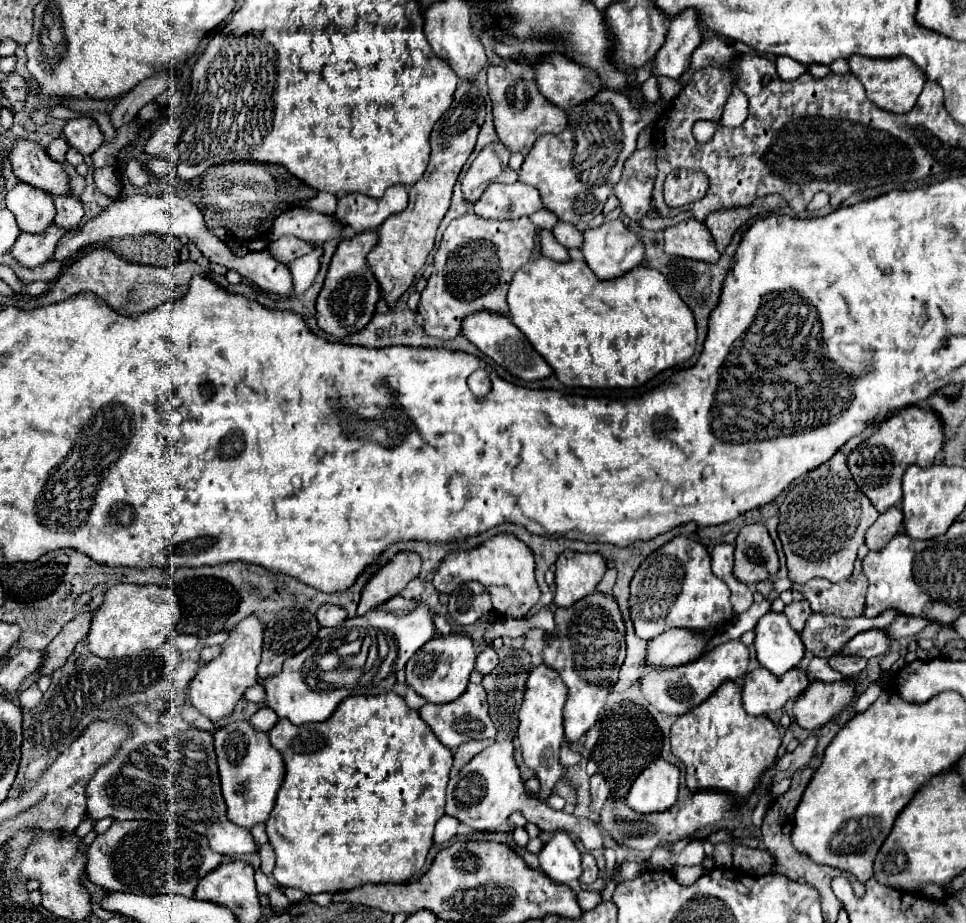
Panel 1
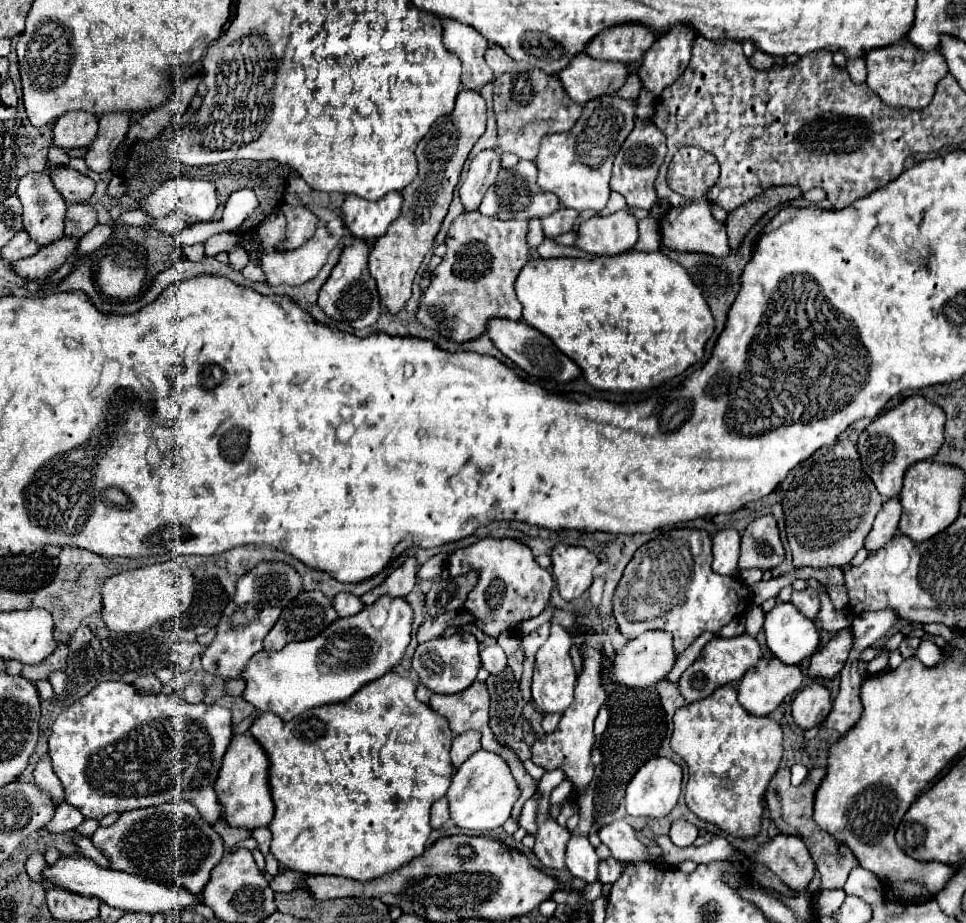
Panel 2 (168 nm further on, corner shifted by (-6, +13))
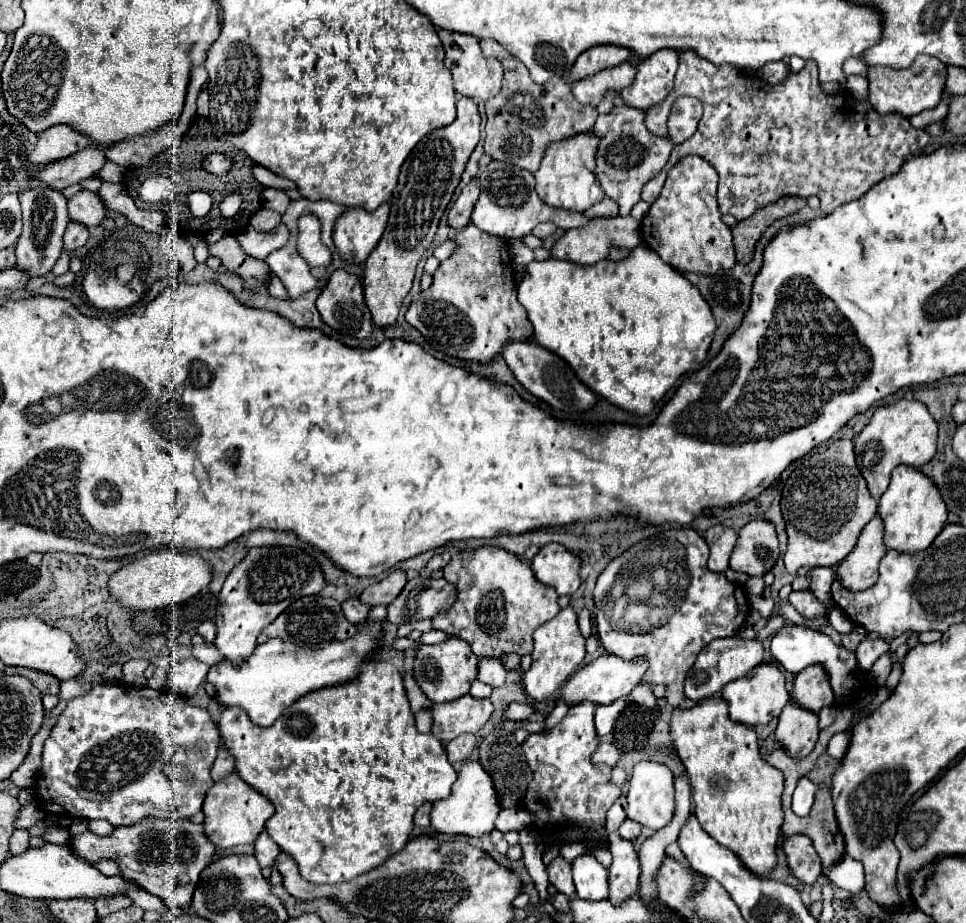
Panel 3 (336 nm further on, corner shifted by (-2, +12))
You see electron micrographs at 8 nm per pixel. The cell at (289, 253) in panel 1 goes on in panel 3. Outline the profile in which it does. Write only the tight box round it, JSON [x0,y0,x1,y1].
[250,208,282,232]

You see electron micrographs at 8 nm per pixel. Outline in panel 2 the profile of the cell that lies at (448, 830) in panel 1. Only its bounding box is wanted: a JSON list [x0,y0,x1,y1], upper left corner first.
[430,797,450,829]

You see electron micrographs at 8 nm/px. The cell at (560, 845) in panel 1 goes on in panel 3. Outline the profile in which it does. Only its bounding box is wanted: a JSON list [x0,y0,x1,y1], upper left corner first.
[572,854,608,900]

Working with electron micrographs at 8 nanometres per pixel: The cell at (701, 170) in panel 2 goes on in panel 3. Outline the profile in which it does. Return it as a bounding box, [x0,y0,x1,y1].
[642,156,736,274]

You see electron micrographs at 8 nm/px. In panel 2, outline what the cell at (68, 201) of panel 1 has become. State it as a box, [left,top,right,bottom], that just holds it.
[66,203,98,239]

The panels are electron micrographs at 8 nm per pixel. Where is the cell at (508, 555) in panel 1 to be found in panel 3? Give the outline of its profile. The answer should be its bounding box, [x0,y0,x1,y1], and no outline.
[432,546,558,656]

